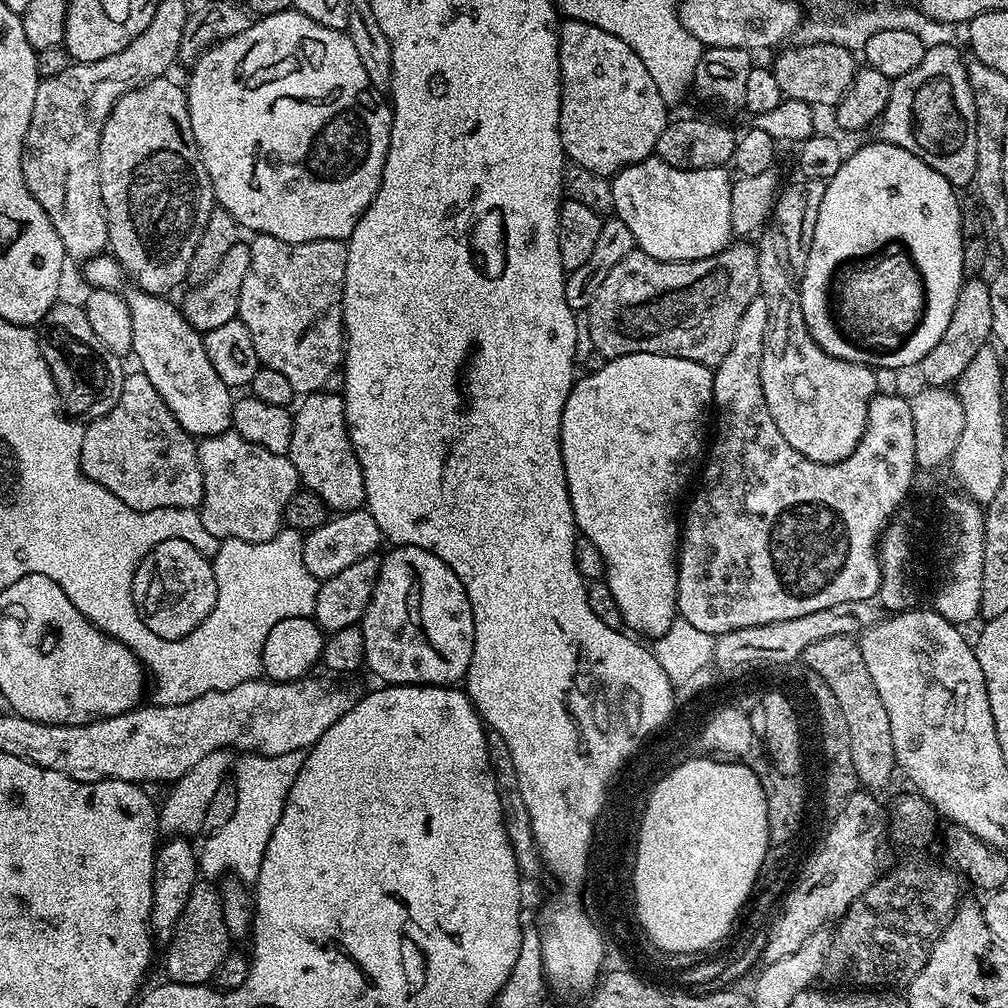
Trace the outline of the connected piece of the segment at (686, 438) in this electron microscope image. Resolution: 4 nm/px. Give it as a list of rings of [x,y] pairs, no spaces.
[[[630,354],[609,359],[600,370],[581,375],[573,383],[570,394],[566,398],[566,406],[562,410],[562,426],[560,427],[560,449],[566,470],[566,482],[570,502],[574,510],[574,518],[579,535],[583,539],[594,542],[598,546],[598,554],[604,559],[606,582],[610,586],[610,594],[614,594],[614,602],[618,602],[618,610],[622,610],[625,625],[633,633],[641,632],[651,638],[660,637],[669,630],[678,617],[676,606],[676,573],[678,571],[678,549],[682,539],[682,520],[676,517],[676,507],[680,504],[680,495],[700,460],[700,447],[704,444],[704,415],[709,415],[712,404],[713,369],[705,364],[690,362],[686,358],[659,356],[658,354]]]

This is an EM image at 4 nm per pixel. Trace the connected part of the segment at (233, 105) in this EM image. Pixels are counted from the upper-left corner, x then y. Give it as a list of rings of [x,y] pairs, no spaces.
[[[295,10],[279,12],[273,16],[261,16],[242,34],[212,45],[191,65],[190,71],[192,77],[189,78],[188,84],[186,83],[190,126],[194,130],[194,138],[210,174],[215,203],[226,209],[239,222],[241,229],[248,231],[249,228],[249,233],[252,234],[282,238],[282,242],[347,241],[358,218],[362,218],[362,214],[376,197],[392,133],[391,107],[387,103],[376,104],[377,93],[366,76],[366,69],[362,66],[347,31],[322,26]]]

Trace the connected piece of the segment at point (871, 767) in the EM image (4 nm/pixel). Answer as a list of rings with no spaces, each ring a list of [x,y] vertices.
[[[856,636],[822,638],[822,642],[806,646],[802,664],[829,688],[831,698],[840,701],[840,708],[844,708],[848,728],[852,728],[852,756],[856,757],[860,776],[868,780],[865,789],[886,787],[892,780],[892,771],[895,773],[898,768],[890,738],[890,718],[886,718],[886,706],[882,706],[878,690],[874,690],[874,678],[870,678],[870,669],[862,659],[859,639]]]

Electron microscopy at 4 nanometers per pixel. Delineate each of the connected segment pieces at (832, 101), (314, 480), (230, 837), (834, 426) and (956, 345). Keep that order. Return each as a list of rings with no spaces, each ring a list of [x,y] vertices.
[[[797,43],[796,48],[788,48],[774,63],[778,86],[790,99],[800,99],[811,106],[828,104],[834,106],[850,90],[858,71],[858,60],[854,52],[846,46],[832,44]]]
[[[329,390],[305,395],[300,409],[292,417],[292,437],[287,458],[300,475],[300,483],[317,495],[328,510],[339,514],[365,507],[362,466],[356,457],[352,440],[348,437],[348,423],[344,417],[344,397]]]
[[[291,752],[277,756],[249,755],[235,765],[234,783],[238,806],[234,810],[234,818],[226,822],[218,831],[207,837],[208,841],[198,848],[198,868],[208,876],[220,876],[223,872],[233,872],[237,881],[245,885],[255,885],[256,876],[260,873],[262,858],[266,854],[266,846],[270,842],[270,834],[274,834],[274,826],[278,826],[278,818],[282,818],[282,810],[288,801],[290,790],[294,786],[294,778],[298,778],[298,770],[304,765],[304,752]]]
[[[776,234],[763,236],[759,237],[760,244],[758,243],[756,248],[760,296],[766,302],[768,311],[768,333],[764,336],[760,367],[762,394],[766,398],[770,418],[774,418],[774,426],[778,426],[782,438],[786,438],[786,442],[790,442],[790,446],[794,446],[798,454],[819,464],[837,464],[856,454],[858,442],[866,430],[868,407],[878,392],[876,372],[867,364],[855,364],[849,360],[828,356],[826,350],[822,350],[822,346],[814,342],[814,338],[808,333],[806,318],[802,314],[797,281],[785,260],[784,241]]]
[[[984,278],[965,279],[964,283],[960,285],[958,302],[954,302],[954,314],[950,314],[950,323],[947,324],[942,338],[938,338],[938,342],[934,342],[934,350],[930,350],[930,354],[926,354],[926,358],[920,360],[918,371],[920,371],[921,378],[924,379],[923,383],[929,388],[947,388],[955,385],[966,366],[972,361],[974,354],[978,352],[980,347],[989,343],[991,334],[988,280]]]

